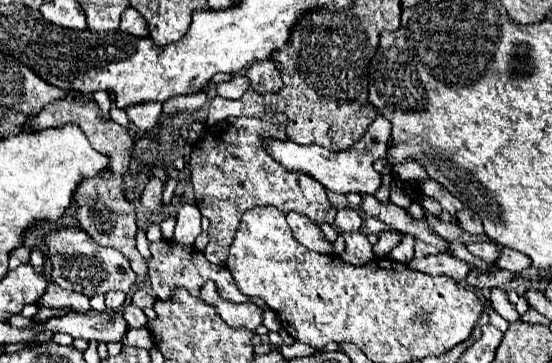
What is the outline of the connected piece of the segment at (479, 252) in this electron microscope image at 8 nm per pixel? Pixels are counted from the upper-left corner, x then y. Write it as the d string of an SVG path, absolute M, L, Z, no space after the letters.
M472 243L472 245L468 245L468 251L472 253L472 255L476 255L476 257L480 257L482 261L486 261L486 263L494 263L494 259L498 257L498 253L500 253L500 247L496 245L496 243Z

